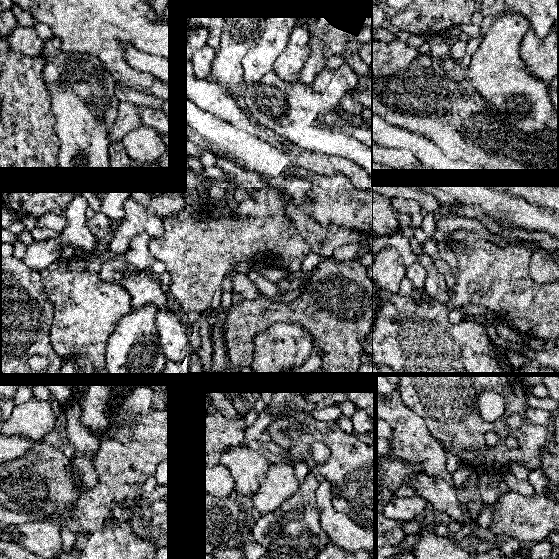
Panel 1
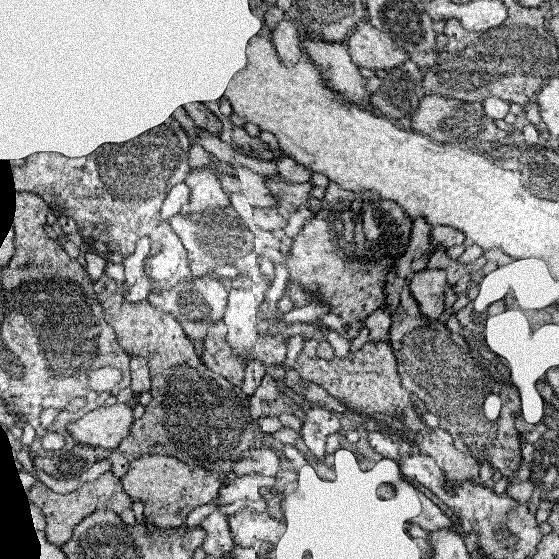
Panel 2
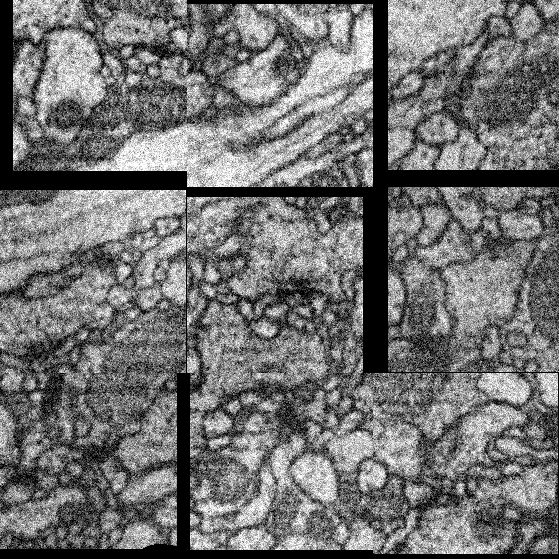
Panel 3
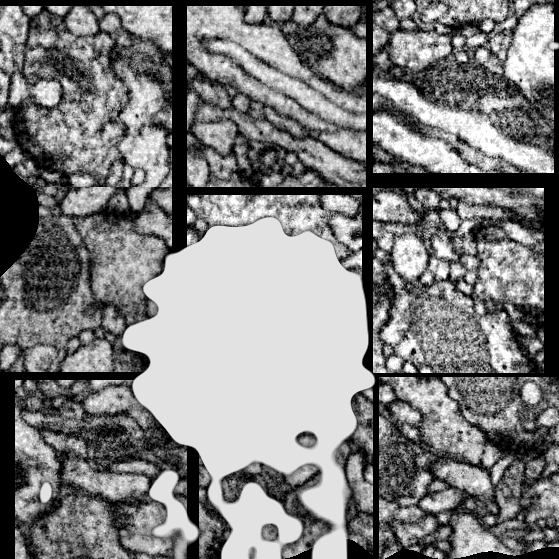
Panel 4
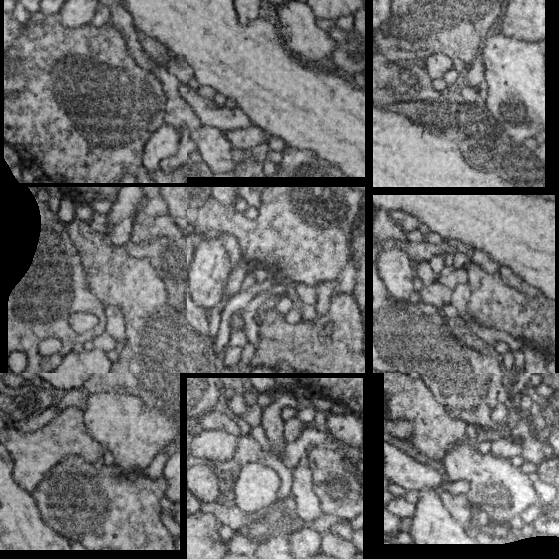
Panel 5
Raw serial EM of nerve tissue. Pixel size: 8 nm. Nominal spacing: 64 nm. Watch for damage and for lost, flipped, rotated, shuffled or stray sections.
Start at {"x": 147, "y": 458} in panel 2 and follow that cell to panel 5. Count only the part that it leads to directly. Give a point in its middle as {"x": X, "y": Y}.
{"x": 134, "y": 433}

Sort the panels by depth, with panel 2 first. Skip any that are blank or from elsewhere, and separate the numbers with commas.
2, 5, 3, 4, 1

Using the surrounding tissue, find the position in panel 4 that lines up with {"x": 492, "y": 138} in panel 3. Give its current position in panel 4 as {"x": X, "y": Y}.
{"x": 113, "y": 134}

